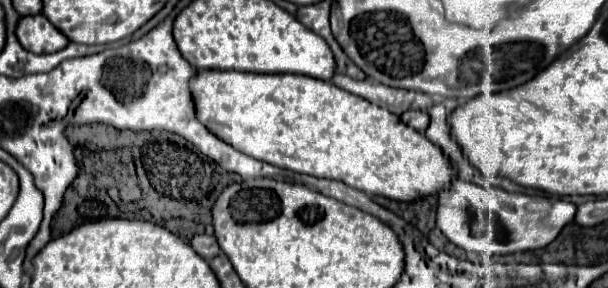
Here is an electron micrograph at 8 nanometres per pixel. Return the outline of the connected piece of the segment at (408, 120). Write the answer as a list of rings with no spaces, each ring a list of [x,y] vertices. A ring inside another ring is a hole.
[[[407,110],[403,116],[401,116],[401,122],[405,122],[407,126],[415,128],[417,132],[425,132],[427,126],[429,126],[429,114],[427,112],[415,112],[415,110]]]

